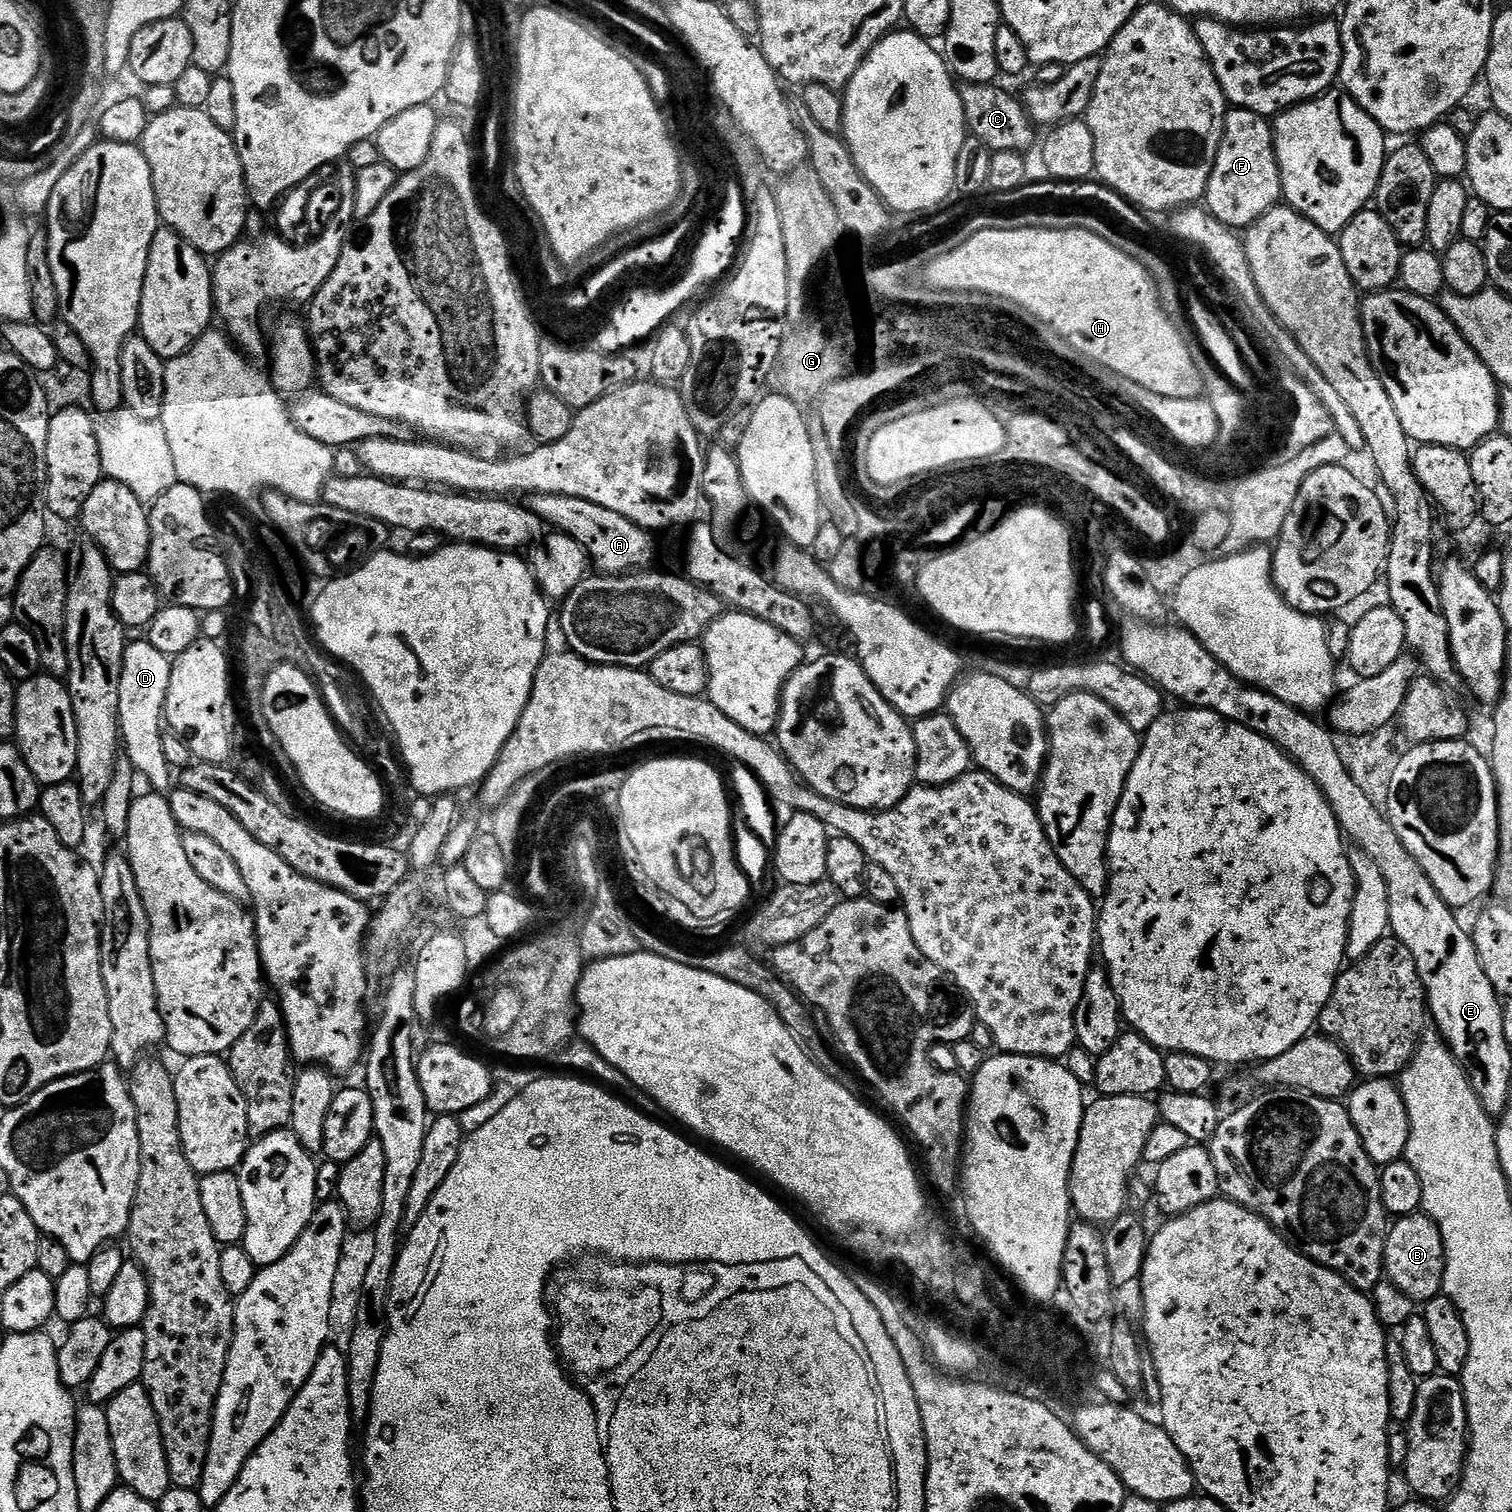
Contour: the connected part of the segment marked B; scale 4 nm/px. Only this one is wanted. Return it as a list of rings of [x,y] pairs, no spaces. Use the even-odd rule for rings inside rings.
[[[1423,1211],[1391,1221],[1384,1251],[1384,1275],[1410,1299],[1422,1306],[1444,1291],[1444,1239],[1440,1225]]]

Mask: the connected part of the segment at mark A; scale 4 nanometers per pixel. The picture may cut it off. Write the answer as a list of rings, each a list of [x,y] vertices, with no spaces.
[[[538,492],[527,497],[526,506],[538,514],[538,518],[549,529],[566,533],[574,538],[574,542],[578,542],[578,546],[585,548],[597,573],[622,576],[644,570],[656,556],[656,544],[652,541],[653,533],[649,529],[630,522],[630,518],[615,510],[598,506],[598,502],[586,502],[586,498],[570,498],[566,494]]]

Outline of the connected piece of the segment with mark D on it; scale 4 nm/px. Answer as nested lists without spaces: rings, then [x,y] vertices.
[[[145,639],[127,643],[124,647],[118,688],[122,750],[137,773],[143,779],[147,778],[150,784],[148,786],[161,794],[171,789],[172,767],[166,762],[165,751],[162,750],[164,704],[166,691],[169,689],[171,669],[171,659],[161,651],[155,650],[154,646],[150,646]]]

